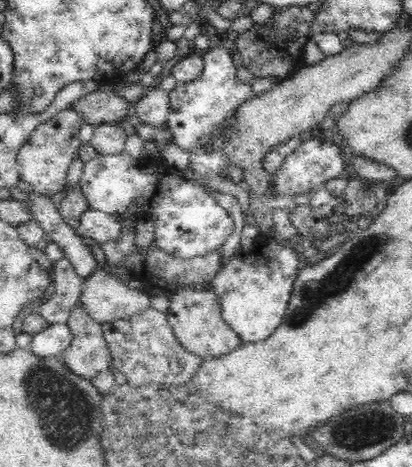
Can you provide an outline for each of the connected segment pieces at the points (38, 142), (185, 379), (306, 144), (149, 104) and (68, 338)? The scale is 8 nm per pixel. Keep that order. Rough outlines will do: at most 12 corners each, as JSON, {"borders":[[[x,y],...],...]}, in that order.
{"borders":[[[73,109],[40,124],[16,158],[20,178],[51,197],[80,146]],[[152,306],[101,327],[125,384],[188,383],[203,360]],[[311,137],[273,176],[292,196],[350,174],[338,144]],[[161,88],[138,100],[141,125],[167,126],[170,98]],[[68,323],[51,324],[29,346],[41,358],[61,358],[72,344]]]}

